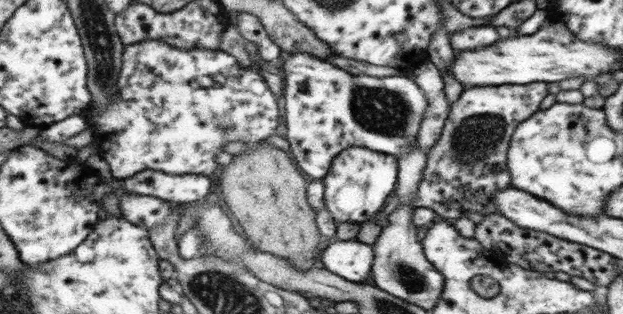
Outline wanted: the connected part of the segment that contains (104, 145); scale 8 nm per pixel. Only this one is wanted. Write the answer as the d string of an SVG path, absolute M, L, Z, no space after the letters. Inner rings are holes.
M159 39L126 45L121 54L119 92L112 103L108 103L98 114L83 114L89 126L95 129L94 142L109 164L113 177L128 178L146 169L170 174L213 175L220 169L217 155L225 151L227 143L258 143L275 134L280 116L278 100L260 74L263 68L272 69L272 63L260 61L258 57L252 59L253 65L245 68L233 55L219 49L186 50ZM199 77L213 79L213 86L195 85Z

